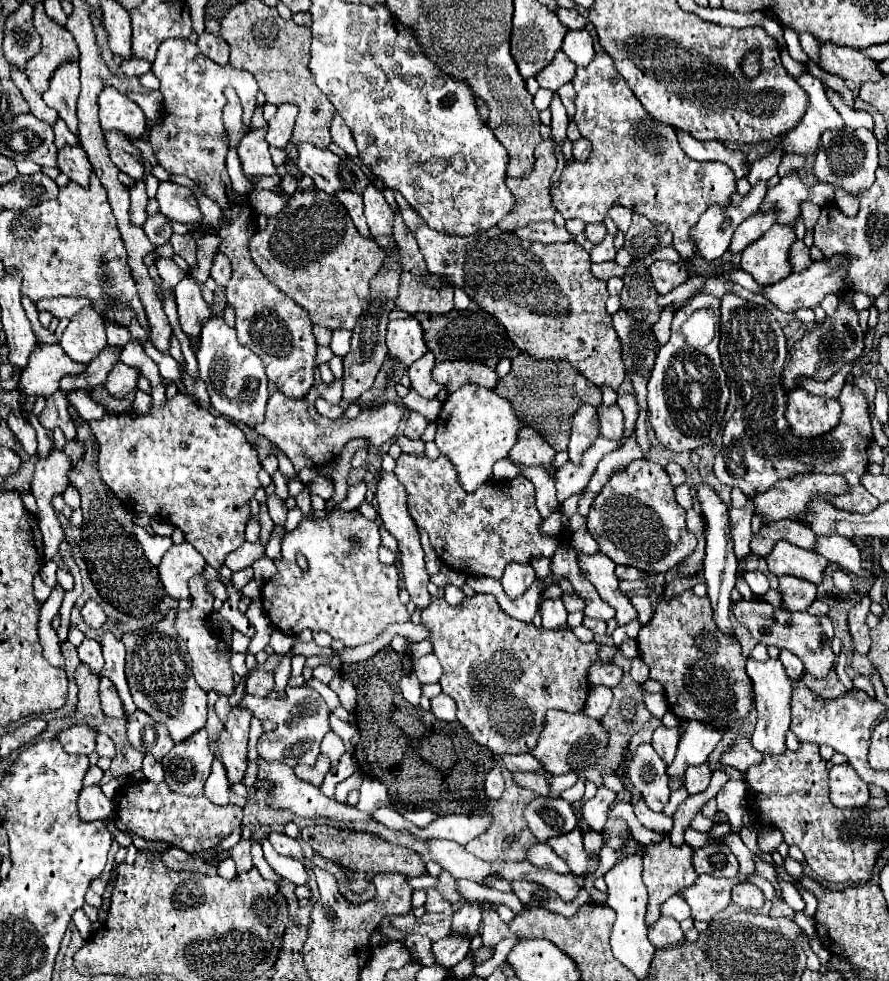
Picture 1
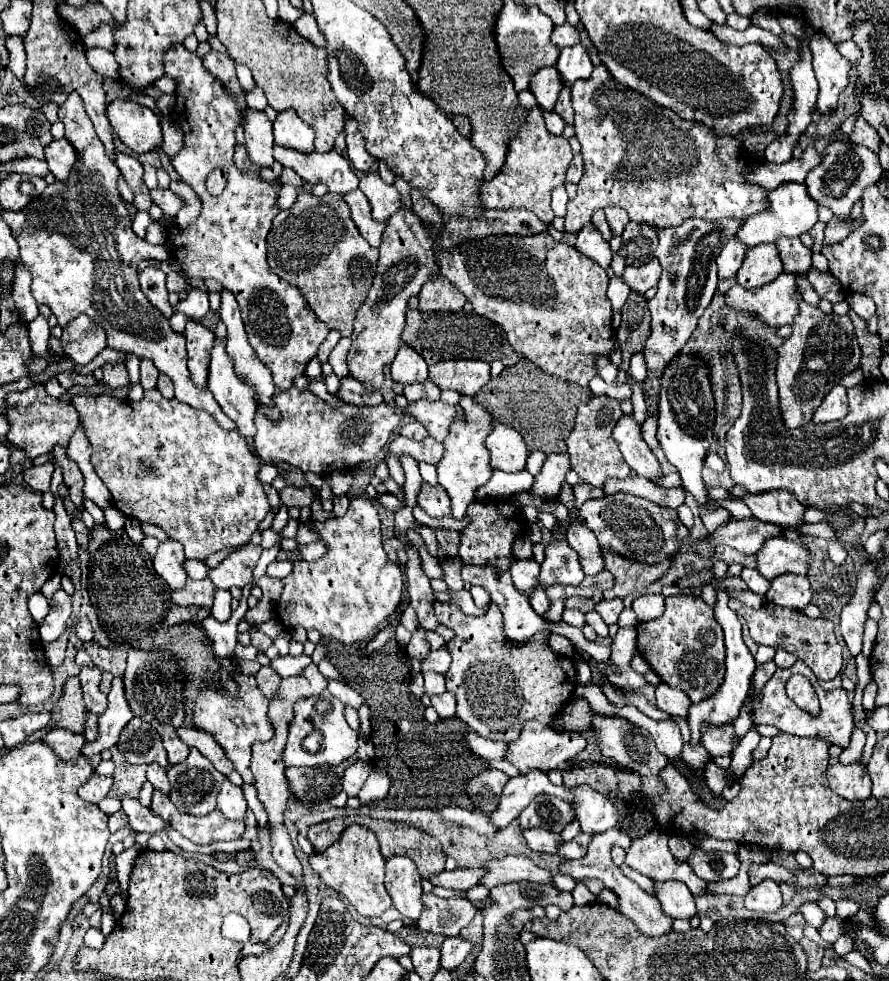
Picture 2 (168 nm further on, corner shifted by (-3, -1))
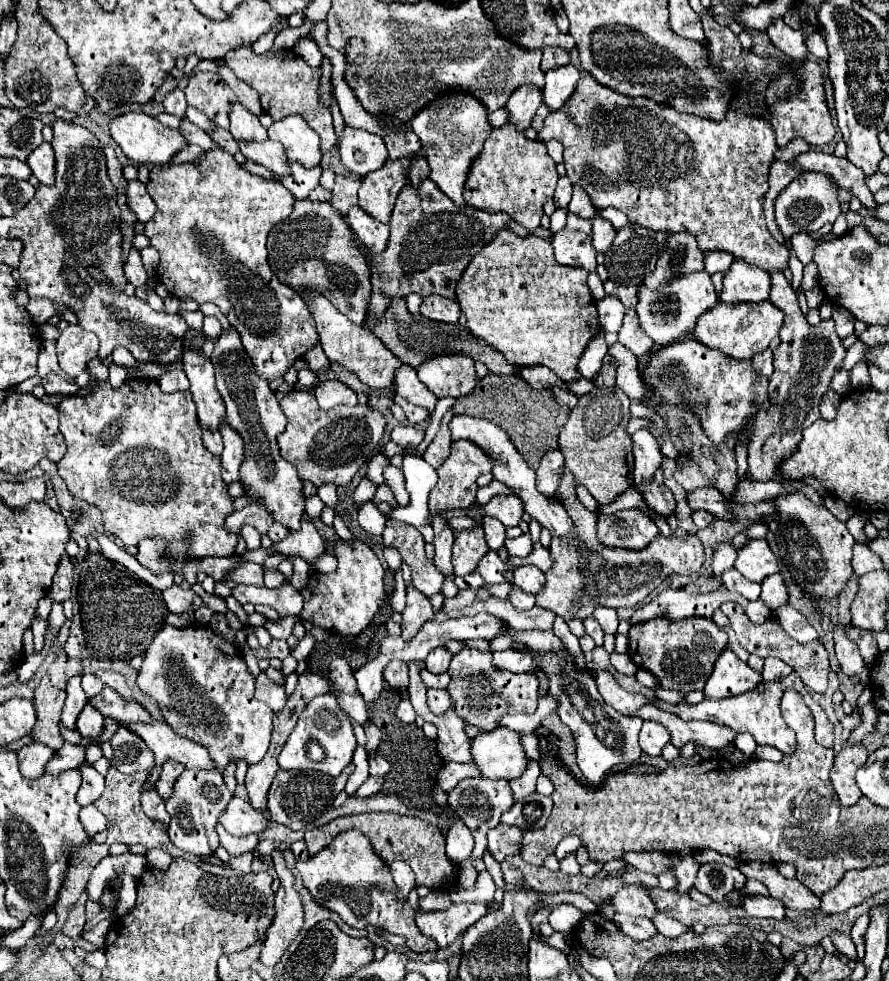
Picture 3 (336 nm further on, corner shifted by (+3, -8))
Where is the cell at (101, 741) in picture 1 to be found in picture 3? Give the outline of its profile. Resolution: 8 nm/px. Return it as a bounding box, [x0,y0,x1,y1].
[60,674,88,730]

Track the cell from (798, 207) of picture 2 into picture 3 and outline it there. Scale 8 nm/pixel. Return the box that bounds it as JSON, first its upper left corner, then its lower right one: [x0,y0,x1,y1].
[704,254,734,276]

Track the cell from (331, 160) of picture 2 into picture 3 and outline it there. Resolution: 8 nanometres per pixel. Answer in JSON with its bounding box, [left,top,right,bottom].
[238,140,290,174]

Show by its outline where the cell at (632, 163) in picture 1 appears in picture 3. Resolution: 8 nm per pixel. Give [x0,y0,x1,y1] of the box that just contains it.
[538,76,790,270]

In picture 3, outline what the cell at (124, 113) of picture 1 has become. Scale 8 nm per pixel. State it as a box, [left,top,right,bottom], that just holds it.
[110,112,188,164]

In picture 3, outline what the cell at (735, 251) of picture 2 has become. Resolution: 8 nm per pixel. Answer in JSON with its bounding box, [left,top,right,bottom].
[636,270,718,346]

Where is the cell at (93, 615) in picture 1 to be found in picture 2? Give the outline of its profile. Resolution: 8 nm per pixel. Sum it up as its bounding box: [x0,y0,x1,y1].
[76,617,94,641]

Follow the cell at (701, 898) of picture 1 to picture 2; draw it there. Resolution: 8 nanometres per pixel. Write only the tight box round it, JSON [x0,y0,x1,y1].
[656,881,698,919]

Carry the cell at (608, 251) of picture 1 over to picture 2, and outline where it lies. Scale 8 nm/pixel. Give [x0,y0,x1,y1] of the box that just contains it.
[592,211,612,241]

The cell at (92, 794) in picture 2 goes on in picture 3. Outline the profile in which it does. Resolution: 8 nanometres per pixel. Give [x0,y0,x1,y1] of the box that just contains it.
[76,766,104,806]

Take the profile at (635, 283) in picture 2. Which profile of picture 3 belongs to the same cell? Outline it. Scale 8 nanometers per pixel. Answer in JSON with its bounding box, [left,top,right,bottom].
[604,280,638,310]

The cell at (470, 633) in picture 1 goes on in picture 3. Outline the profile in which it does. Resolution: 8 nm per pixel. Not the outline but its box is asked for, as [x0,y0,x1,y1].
[448,648,538,732]

